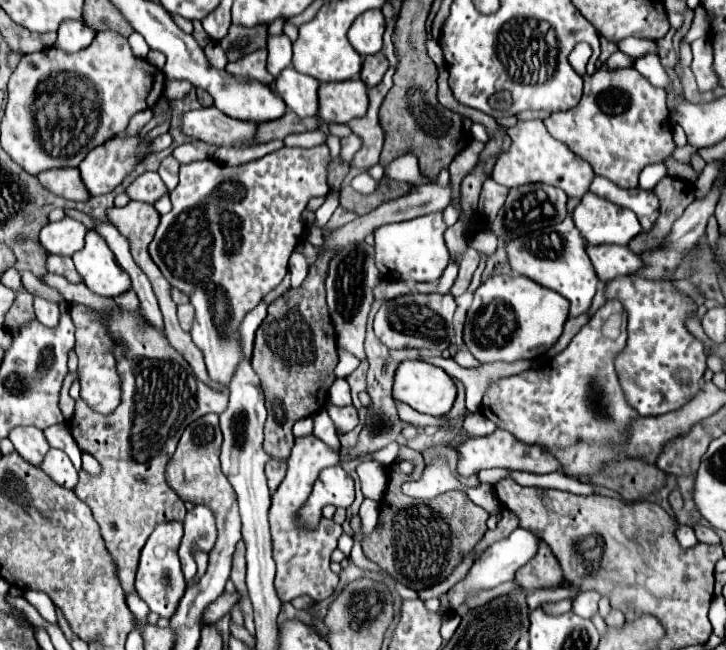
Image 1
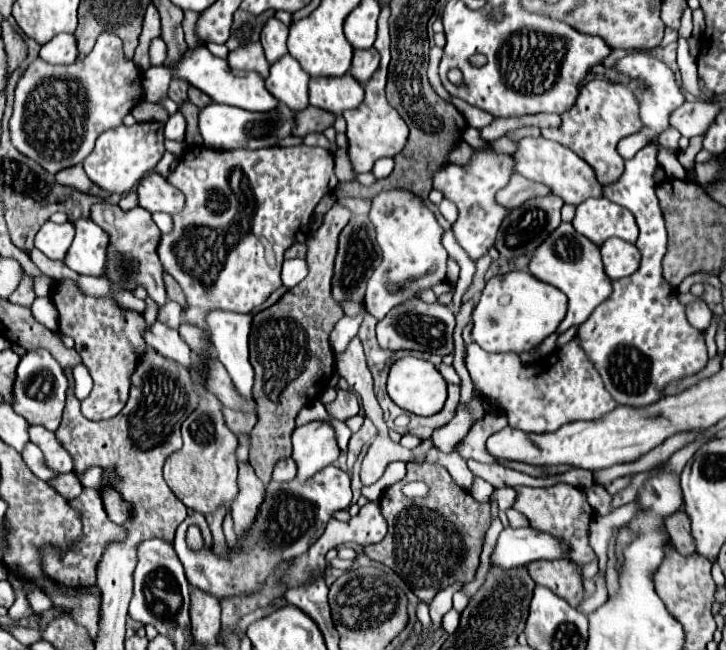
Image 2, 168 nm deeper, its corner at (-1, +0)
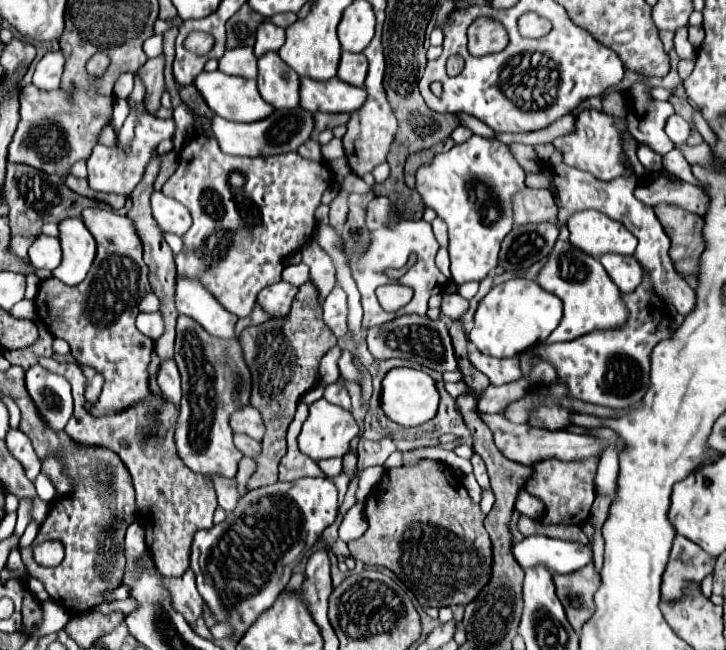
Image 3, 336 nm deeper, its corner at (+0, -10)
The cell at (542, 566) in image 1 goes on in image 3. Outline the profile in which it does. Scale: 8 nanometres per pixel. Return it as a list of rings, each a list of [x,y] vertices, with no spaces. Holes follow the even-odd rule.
[[[589,564],[571,574],[553,574],[553,582],[557,588],[557,598],[567,612],[567,620],[575,630],[581,630],[595,610],[593,594],[601,584],[599,574],[595,572],[593,564]]]

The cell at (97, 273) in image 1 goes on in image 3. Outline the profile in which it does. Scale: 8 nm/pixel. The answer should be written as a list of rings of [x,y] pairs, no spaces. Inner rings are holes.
[[[65,218],[59,224],[59,240],[63,248],[63,262],[53,270],[53,276],[69,286],[85,280],[95,254],[95,238],[89,234],[81,218]]]

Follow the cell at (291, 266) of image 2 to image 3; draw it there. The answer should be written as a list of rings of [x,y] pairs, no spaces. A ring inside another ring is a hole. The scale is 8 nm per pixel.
[[[293,264],[293,266],[285,266],[283,270],[283,280],[293,284],[293,286],[301,286],[309,280],[309,268],[305,264]]]

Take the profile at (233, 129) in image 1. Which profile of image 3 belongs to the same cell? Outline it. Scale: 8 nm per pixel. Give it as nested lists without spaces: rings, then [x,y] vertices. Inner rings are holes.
[[[301,108],[289,110],[287,122],[285,122],[285,110],[275,110],[271,116],[251,123],[231,122],[221,116],[211,118],[211,134],[215,134],[219,148],[225,154],[233,156],[271,156],[271,154],[295,152],[305,140],[311,138],[311,132],[313,132],[313,114]]]

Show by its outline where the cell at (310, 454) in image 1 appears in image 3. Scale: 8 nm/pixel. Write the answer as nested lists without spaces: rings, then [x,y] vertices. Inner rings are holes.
[[[321,398],[309,406],[309,418],[297,438],[299,450],[313,462],[345,456],[349,442],[357,436],[357,432],[357,422],[347,410],[341,410]]]

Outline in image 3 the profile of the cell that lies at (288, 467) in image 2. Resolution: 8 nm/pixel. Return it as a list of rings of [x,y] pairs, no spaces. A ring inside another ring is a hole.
[[[301,402],[297,408],[297,414],[289,426],[289,432],[287,432],[289,450],[279,464],[279,480],[281,482],[293,482],[303,476],[325,476],[321,472],[321,468],[311,458],[305,458],[305,454],[301,454],[297,448],[297,434],[301,430],[301,424],[305,422],[307,414],[309,414],[309,406]]]

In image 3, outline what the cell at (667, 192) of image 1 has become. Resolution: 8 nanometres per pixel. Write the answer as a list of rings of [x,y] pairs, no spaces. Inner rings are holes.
[[[657,204],[655,214],[663,224],[667,236],[671,238],[669,256],[675,264],[675,270],[681,274],[681,278],[689,274],[697,276],[699,258],[705,250],[705,240],[703,240],[705,220],[673,204]]]

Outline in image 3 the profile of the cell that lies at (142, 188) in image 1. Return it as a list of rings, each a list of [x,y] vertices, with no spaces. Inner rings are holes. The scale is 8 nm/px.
[[[163,192],[151,194],[151,210],[153,210],[153,218],[157,220],[163,232],[173,232],[177,236],[183,236],[185,230],[189,230],[191,226],[189,210],[177,200],[165,196]]]

